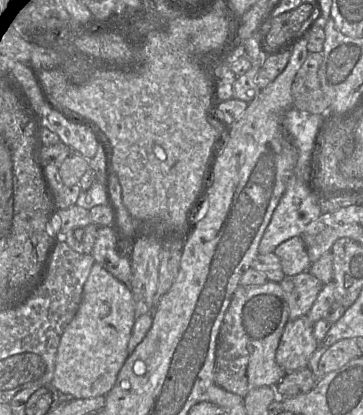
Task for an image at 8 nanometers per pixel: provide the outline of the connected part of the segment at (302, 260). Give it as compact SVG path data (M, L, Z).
M295 236L276 247L285 276L294 276L309 271L312 263L301 236Z

